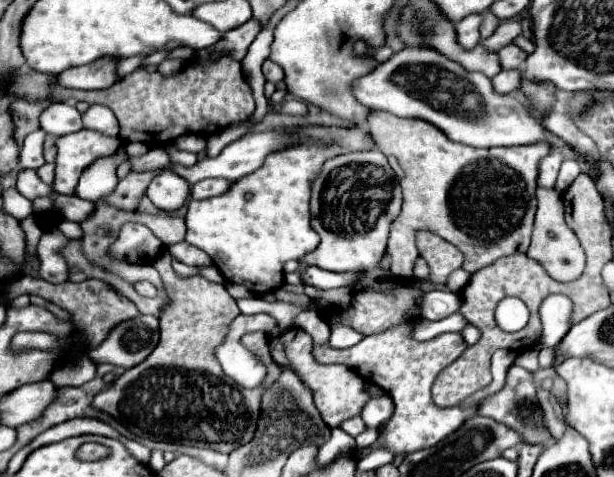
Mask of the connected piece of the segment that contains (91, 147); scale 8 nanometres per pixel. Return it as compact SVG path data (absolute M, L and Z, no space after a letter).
M89 129L57 137L57 169L53 189L63 195L73 195L83 169L101 157L115 155L119 145L117 137L103 137L101 133Z

